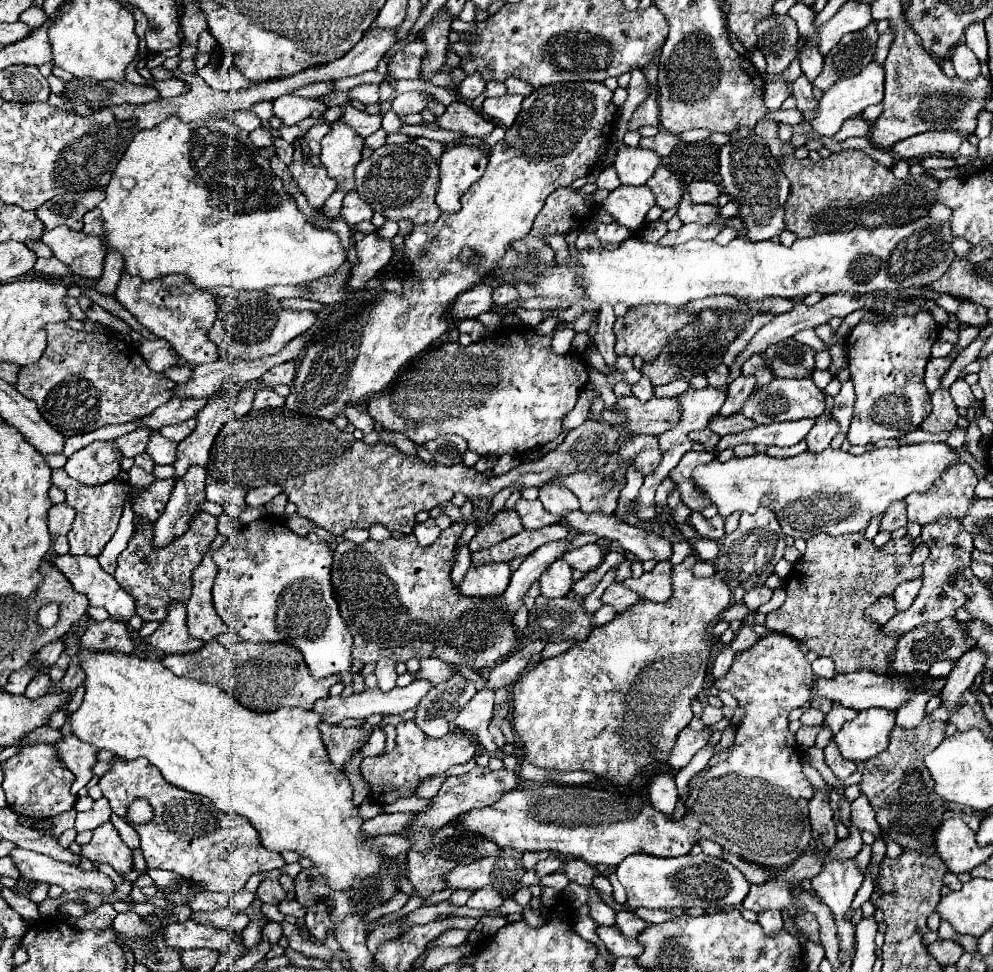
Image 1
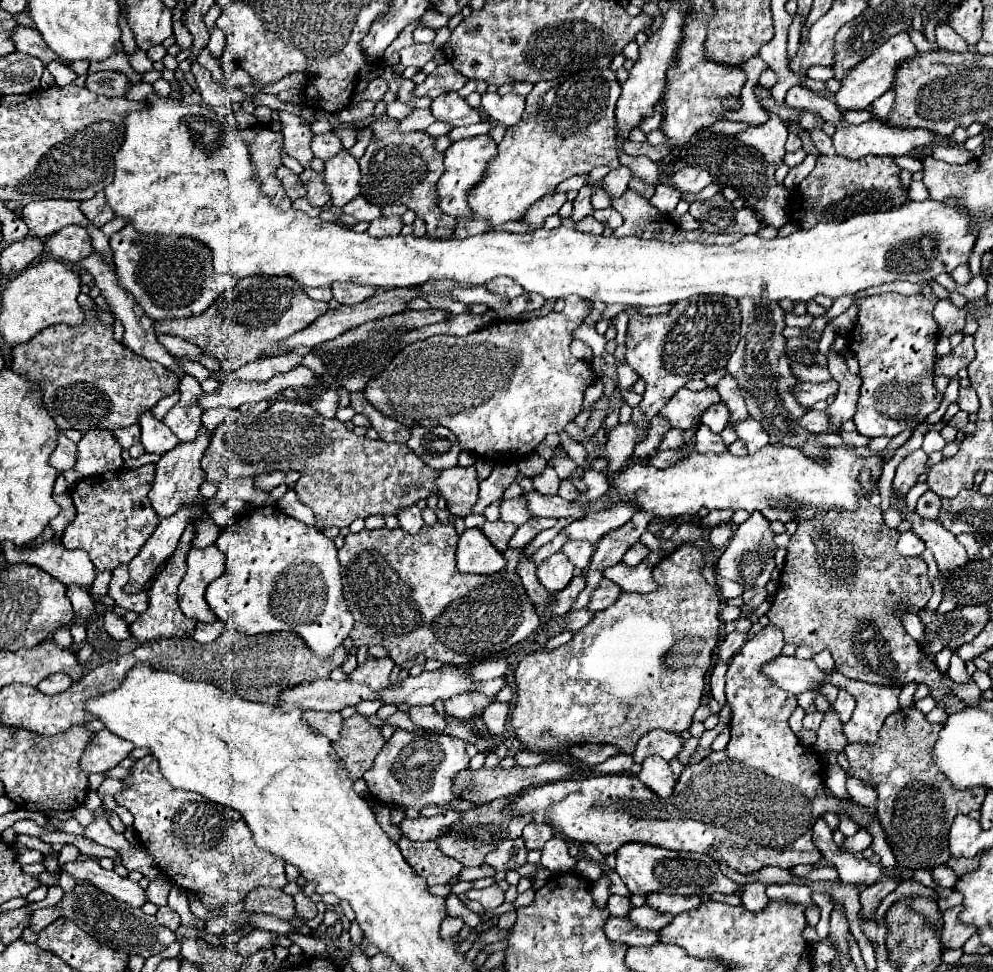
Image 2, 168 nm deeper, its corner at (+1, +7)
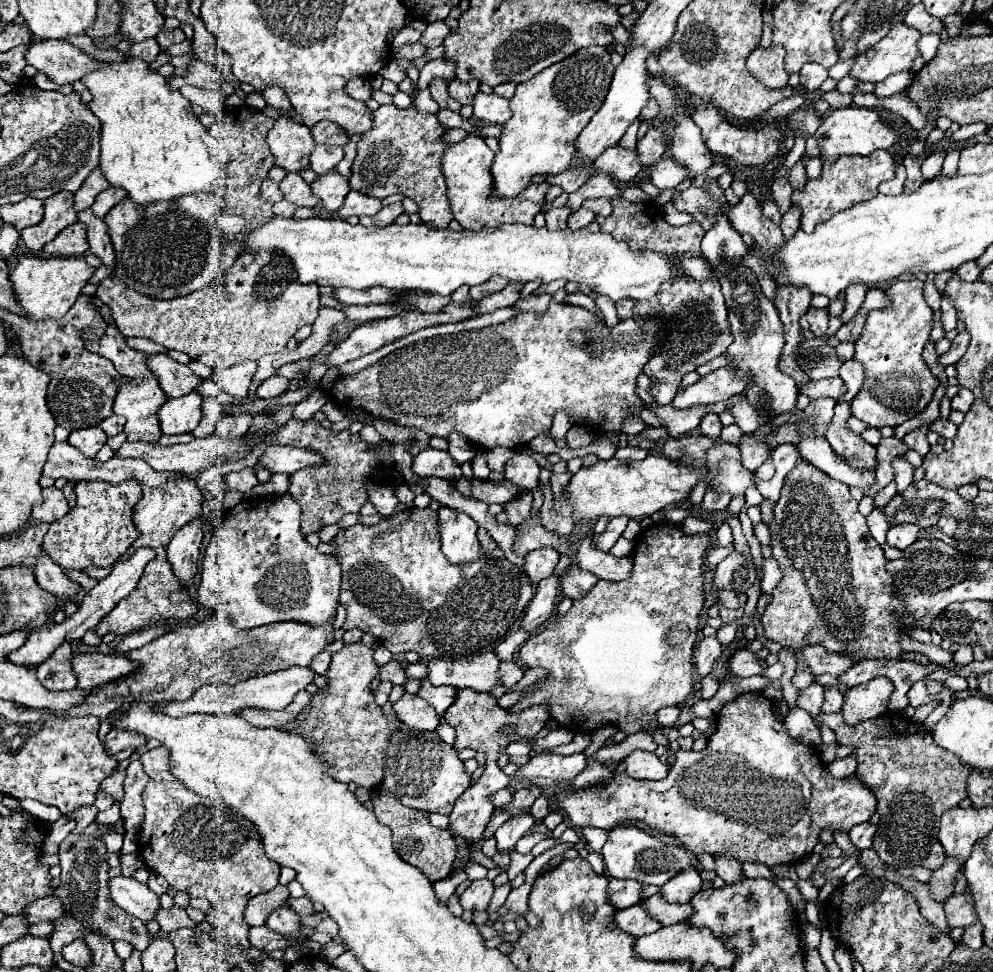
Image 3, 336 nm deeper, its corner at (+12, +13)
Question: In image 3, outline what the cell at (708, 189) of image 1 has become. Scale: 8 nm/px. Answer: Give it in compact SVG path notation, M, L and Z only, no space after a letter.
M666 157L650 169L650 181L658 189L676 189L684 179L688 179L688 169L674 157Z

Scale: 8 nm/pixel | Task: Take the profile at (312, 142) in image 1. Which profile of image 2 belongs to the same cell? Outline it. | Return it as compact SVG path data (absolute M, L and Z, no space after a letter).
M331 131L331 133L323 133L323 135L313 135L311 149L313 149L315 157L327 161L327 159L335 157L335 153L343 151L343 145L341 145L339 137Z

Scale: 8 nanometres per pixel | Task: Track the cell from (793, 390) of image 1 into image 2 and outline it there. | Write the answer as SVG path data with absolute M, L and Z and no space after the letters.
M801 381L797 387L795 387L795 397L797 397L797 401L805 407L805 409L809 409L813 403L817 403L817 401L823 401L823 399L829 399L829 397L833 397L835 393L839 391L839 385L837 385L837 381L827 381L827 383L805 383L805 381Z

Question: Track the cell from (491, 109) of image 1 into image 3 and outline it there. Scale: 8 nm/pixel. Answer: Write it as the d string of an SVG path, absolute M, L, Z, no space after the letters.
M478 91L474 95L474 117L480 121L504 125L504 121L508 121L512 117L510 101L496 93Z

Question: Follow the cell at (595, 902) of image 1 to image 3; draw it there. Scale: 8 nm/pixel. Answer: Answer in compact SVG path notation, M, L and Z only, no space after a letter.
M608 877L608 903L616 909L632 907L640 903L642 885L636 881L618 881L614 877Z

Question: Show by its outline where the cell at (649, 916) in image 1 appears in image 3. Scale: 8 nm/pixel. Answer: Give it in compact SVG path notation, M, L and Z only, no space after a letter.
M692 867L692 871L684 871L684 875L676 875L672 883L662 885L660 895L664 895L668 903L688 903L700 891L700 885L702 879L698 871Z

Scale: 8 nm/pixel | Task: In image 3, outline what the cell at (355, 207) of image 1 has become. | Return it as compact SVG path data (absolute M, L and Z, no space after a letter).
M350 191L350 193L346 195L344 205L336 211L336 215L338 215L340 219L348 219L348 217L352 217L352 215L356 215L356 217L362 217L362 215L372 217L372 215L376 215L380 209L382 209L382 201L380 201L380 199L372 199L372 197L368 197L368 195L358 193L358 191Z

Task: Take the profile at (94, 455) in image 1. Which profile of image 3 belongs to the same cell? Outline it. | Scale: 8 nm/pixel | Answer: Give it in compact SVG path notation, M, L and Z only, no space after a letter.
M90 427L90 429L78 429L72 431L68 437L68 443L80 449L86 457L96 457L96 453L102 449L106 443L106 433L100 427Z

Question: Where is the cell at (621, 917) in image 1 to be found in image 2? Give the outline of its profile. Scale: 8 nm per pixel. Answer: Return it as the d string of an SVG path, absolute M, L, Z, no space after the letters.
M649 905L643 907L635 907L631 909L631 913L627 915L635 925L639 925L641 929L651 929L651 931L661 931L665 925L671 923L673 915L669 913L659 913L657 909L651 909Z

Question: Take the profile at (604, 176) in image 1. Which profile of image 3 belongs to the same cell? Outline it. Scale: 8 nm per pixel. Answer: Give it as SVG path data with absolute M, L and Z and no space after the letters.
M566 205L562 207L552 207L546 211L546 227L548 229L566 229L566 219L572 213L572 209L568 209Z

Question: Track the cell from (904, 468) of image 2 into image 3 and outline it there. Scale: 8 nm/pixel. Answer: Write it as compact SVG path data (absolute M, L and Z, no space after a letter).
M922 425L922 427L914 429L912 433L908 433L902 441L908 445L908 449L918 451L920 455L926 455L930 451L930 445L926 441L926 433L928 433L928 425Z

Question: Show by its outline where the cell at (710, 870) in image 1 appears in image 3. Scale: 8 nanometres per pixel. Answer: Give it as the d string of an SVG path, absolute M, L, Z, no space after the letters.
M614 827L608 831L608 841L602 847L606 873L616 879L634 879L644 885L664 885L682 869L690 867L690 855L674 845L662 843L658 837L648 835L638 827Z

